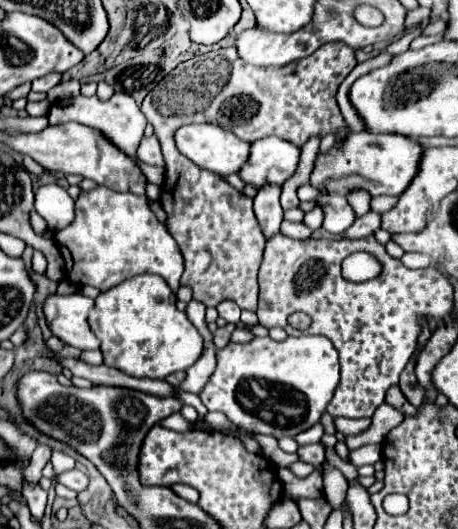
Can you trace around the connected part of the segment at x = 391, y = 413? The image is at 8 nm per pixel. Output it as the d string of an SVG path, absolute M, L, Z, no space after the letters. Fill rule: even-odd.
M381 404L377 408L377 412L371 418L371 424L365 432L361 434L353 434L353 436L345 436L345 444L349 450L355 450L363 444L381 444L385 440L385 436L403 420L403 414L395 408L391 408L389 404Z

